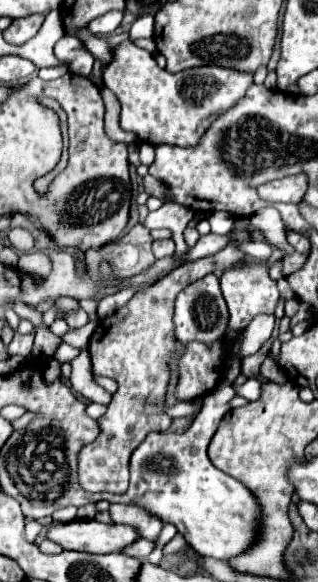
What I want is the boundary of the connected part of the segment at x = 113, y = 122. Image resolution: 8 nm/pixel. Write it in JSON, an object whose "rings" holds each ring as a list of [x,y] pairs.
{"rings":[[[107,87],[101,88],[101,96],[104,104],[106,104],[106,134],[116,140],[116,142],[124,142],[124,144],[132,144],[136,142],[136,136],[122,130],[119,124],[120,103],[118,98],[114,98],[114,94],[110,94]]]}

